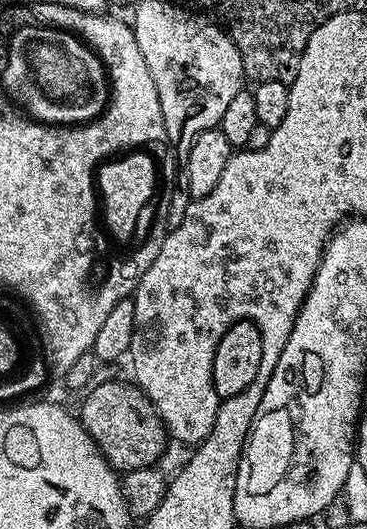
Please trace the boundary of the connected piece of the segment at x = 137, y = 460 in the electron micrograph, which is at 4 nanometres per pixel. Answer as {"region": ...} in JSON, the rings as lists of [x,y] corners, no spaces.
{"region":[[[104,381],[93,384],[87,390],[84,402],[78,408],[80,422],[84,430],[100,446],[101,453],[113,469],[121,474],[129,473],[142,467],[153,467],[170,444],[169,432],[147,395],[139,385],[124,381]]]}

